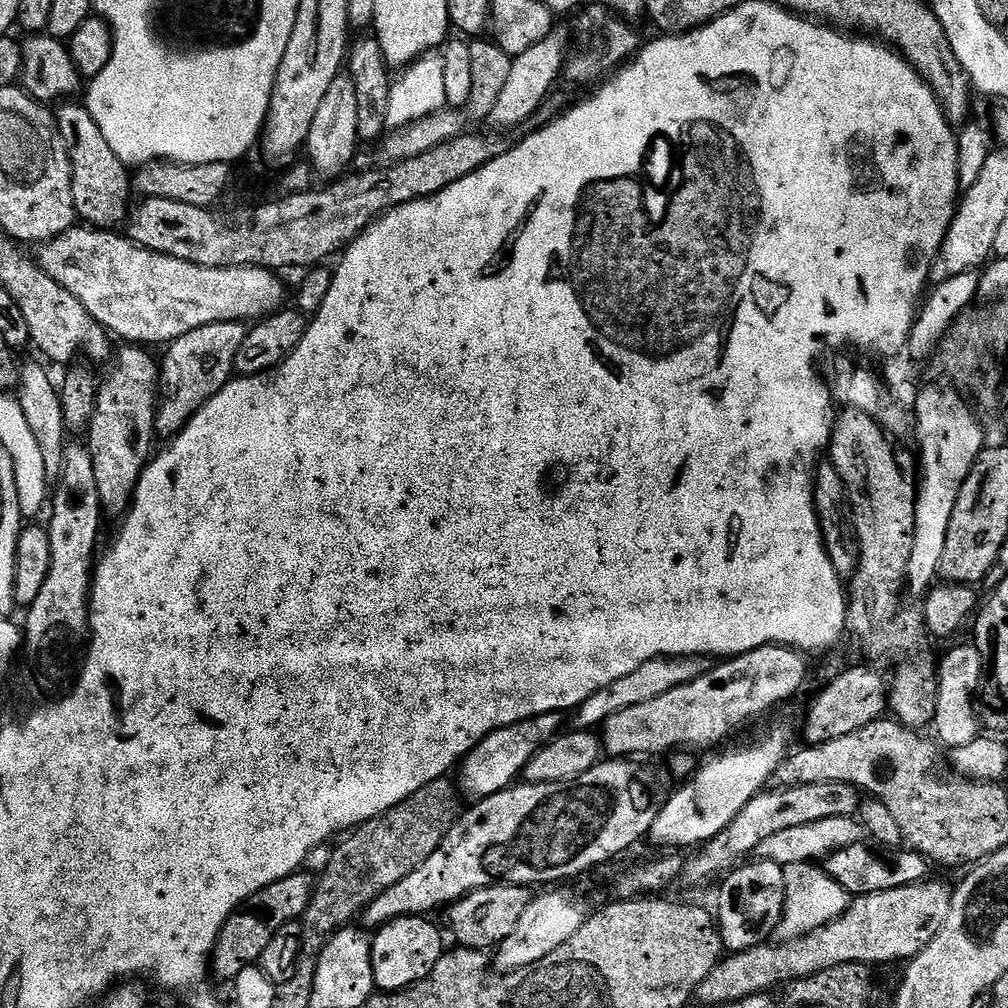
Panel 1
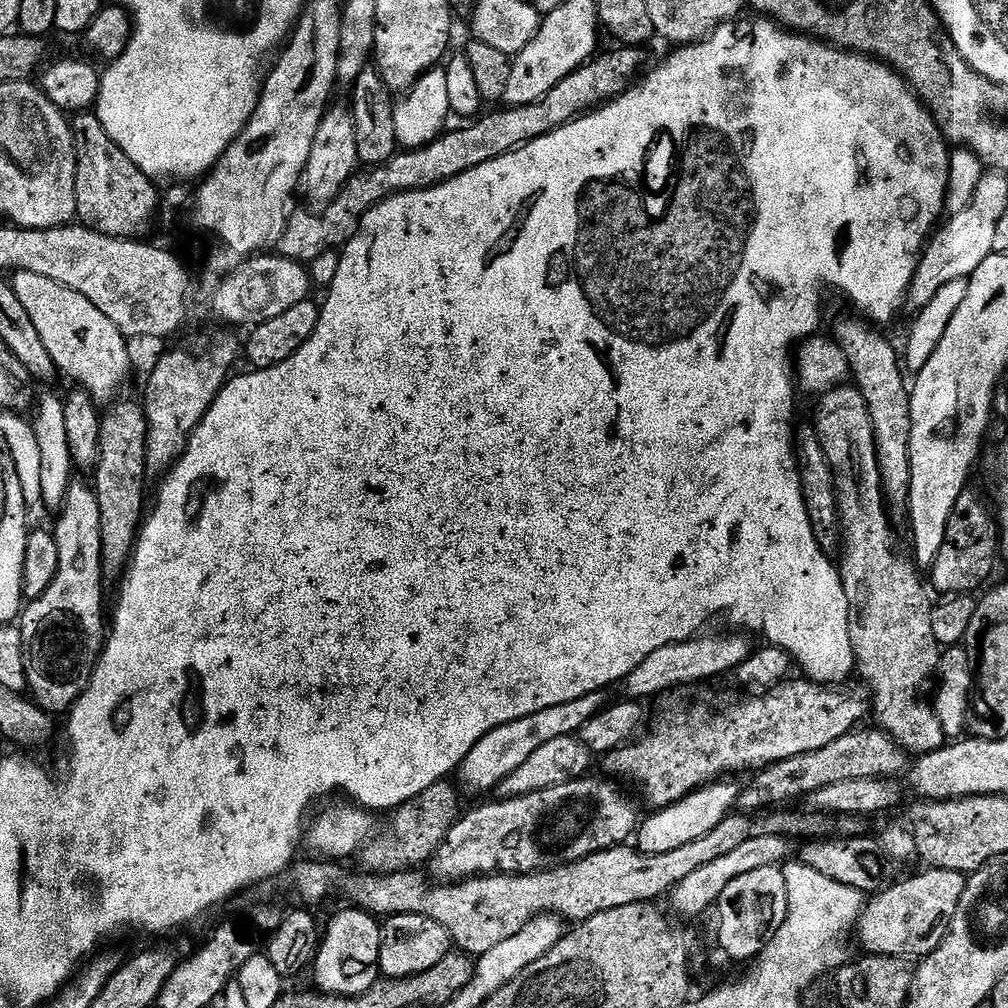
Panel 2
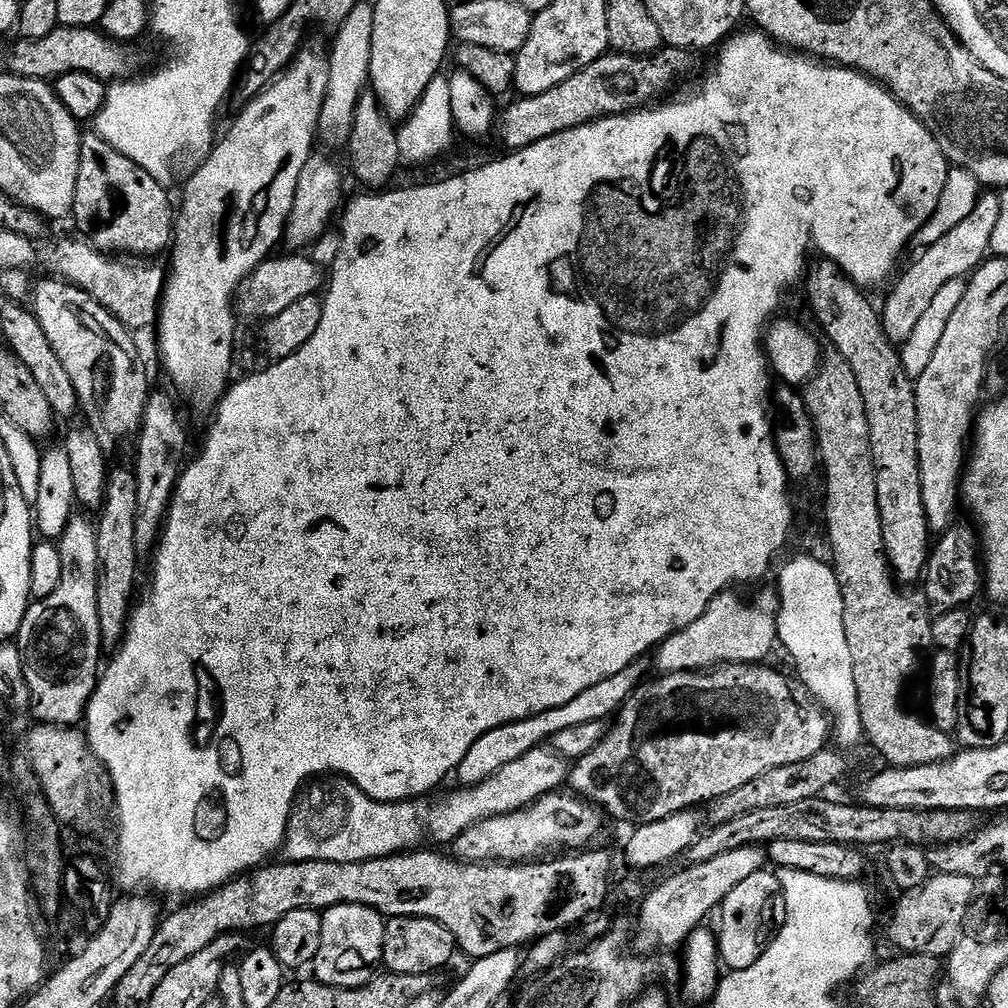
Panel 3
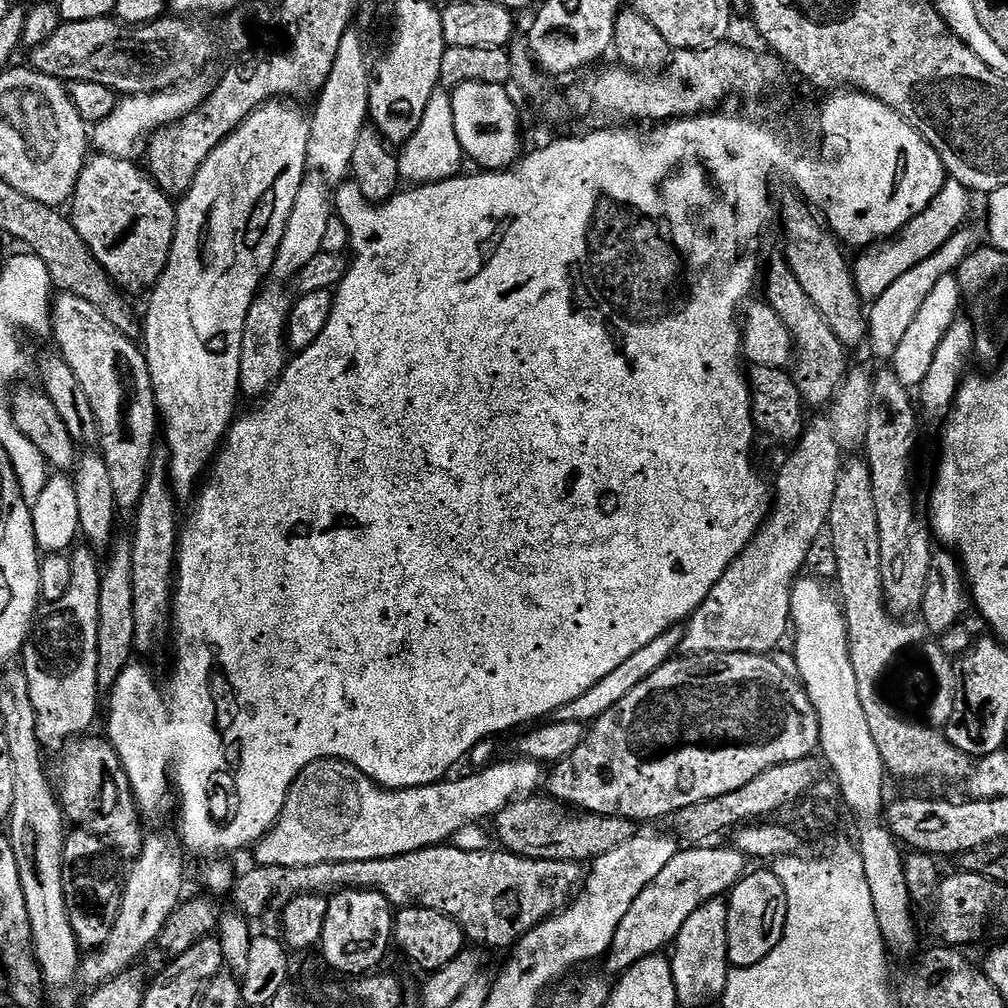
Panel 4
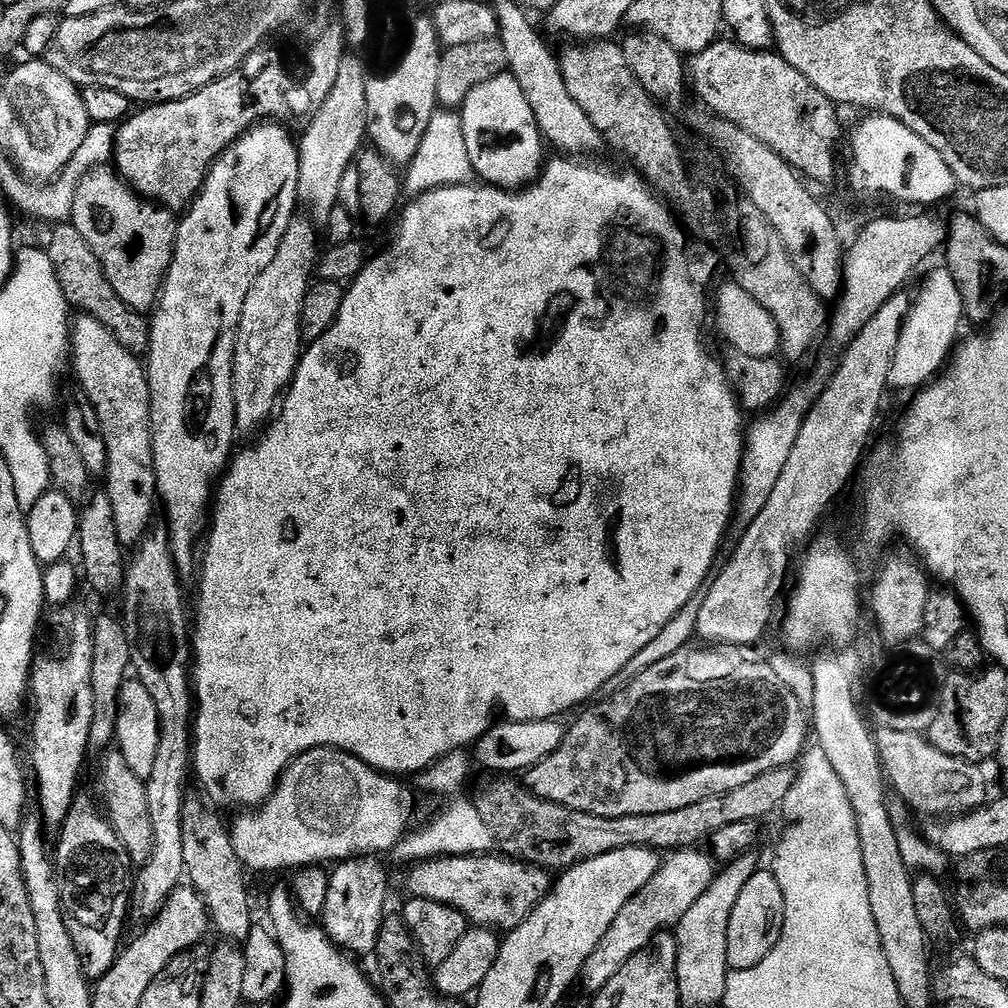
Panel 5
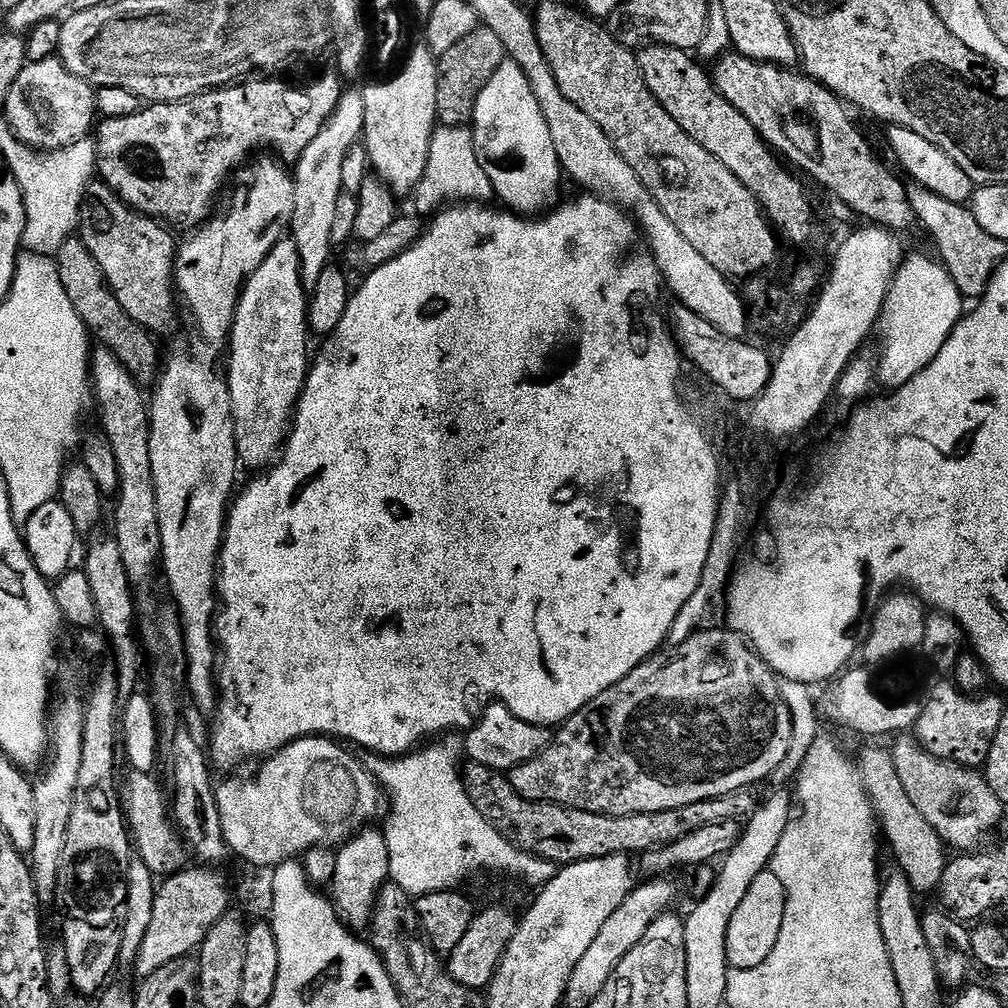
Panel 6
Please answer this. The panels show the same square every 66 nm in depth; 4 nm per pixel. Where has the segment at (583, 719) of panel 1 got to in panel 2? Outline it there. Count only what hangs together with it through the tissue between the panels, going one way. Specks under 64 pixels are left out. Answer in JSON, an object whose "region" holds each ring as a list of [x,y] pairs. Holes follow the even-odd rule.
{"region":[[[700,634],[691,640],[684,640],[681,644],[671,644],[662,650],[654,650],[654,654],[650,654],[650,658],[646,658],[646,662],[638,665],[634,671],[629,674],[622,682],[622,688],[625,688],[627,699],[637,702],[648,702],[648,699],[659,698],[677,688],[685,686],[700,686],[705,682],[712,682],[715,676],[724,676],[735,673],[742,662],[746,662],[752,655],[753,645],[748,645],[749,637],[744,634],[736,634],[740,636],[708,636],[709,634]]]}

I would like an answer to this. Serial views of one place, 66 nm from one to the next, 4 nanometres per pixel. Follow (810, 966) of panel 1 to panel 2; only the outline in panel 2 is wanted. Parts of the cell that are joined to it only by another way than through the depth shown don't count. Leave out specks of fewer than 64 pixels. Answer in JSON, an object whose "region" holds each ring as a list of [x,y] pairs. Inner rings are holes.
{"region":[[[925,867],[924,872],[912,876],[909,880],[889,883],[883,890],[875,893],[865,903],[860,919],[856,921],[854,936],[860,939],[863,951],[869,956],[897,956],[900,960],[923,958],[938,950],[938,946],[946,938],[950,922],[954,918],[954,910],[964,893],[965,873],[954,870],[938,870]]]}

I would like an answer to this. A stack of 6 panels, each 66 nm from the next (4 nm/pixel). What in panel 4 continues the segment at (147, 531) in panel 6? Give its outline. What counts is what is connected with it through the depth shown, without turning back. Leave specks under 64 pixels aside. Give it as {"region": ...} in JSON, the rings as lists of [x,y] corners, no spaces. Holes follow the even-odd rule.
{"region":[[[74,294],[55,297],[50,332],[53,337],[56,335],[55,347],[70,370],[74,370],[94,409],[94,418],[98,418],[98,448],[106,466],[110,466],[116,507],[121,513],[135,513],[146,486],[152,453],[158,447],[158,413],[148,358],[133,337],[122,334],[106,322],[102,310]]]}

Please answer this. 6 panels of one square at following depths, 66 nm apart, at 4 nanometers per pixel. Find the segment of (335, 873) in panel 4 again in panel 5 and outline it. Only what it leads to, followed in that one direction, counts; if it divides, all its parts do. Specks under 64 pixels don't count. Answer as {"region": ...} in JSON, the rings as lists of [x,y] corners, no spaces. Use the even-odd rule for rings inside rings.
{"region":[[[503,854],[439,856],[436,860],[413,863],[409,868],[412,869],[404,876],[404,888],[409,897],[442,902],[446,906],[457,908],[468,919],[469,925],[499,930],[504,934],[519,926],[548,897],[554,883],[549,869],[537,868],[534,864],[525,864],[523,860],[514,860]]]}

